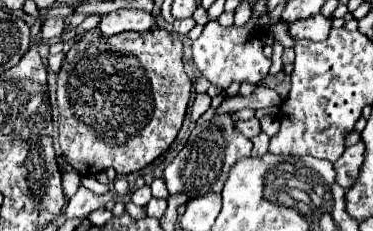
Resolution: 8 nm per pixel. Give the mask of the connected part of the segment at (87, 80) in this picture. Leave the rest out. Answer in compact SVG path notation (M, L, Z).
M89 29L83 33L83 37L79 41L73 43L73 47L67 51L61 71L57 73L57 109L59 109L59 145L63 149L63 155L67 157L67 161L81 173L81 175L97 175L109 167L113 167L117 171L117 175L127 175L133 171L143 169L145 165L149 165L153 159L157 159L163 151L169 149L169 145L175 141L183 117L185 117L185 109L189 103L189 95L191 95L191 81L183 71L183 43L179 41L179 37L171 35L165 29L151 29L149 33L119 33L119 35L111 35L105 37L101 35L97 29Z

